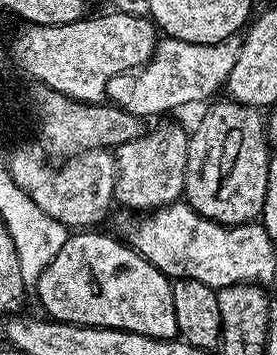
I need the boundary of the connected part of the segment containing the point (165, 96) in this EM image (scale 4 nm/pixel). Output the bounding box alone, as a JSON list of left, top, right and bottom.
[106,37,239,116]

